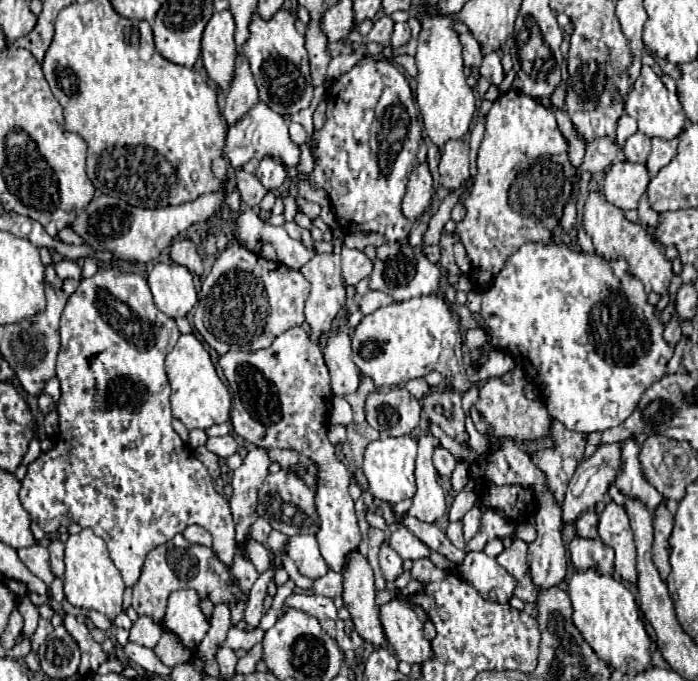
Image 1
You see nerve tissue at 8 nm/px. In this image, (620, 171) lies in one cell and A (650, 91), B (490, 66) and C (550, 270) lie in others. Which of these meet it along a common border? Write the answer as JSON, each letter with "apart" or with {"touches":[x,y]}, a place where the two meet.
{"A":"apart","B":"apart","C":"apart"}

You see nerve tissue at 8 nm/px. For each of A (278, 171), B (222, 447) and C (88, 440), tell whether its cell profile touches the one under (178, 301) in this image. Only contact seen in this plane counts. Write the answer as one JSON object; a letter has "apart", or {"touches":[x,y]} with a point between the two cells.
{"A":"apart","B":"apart","C":{"touches":[154,301]}}

